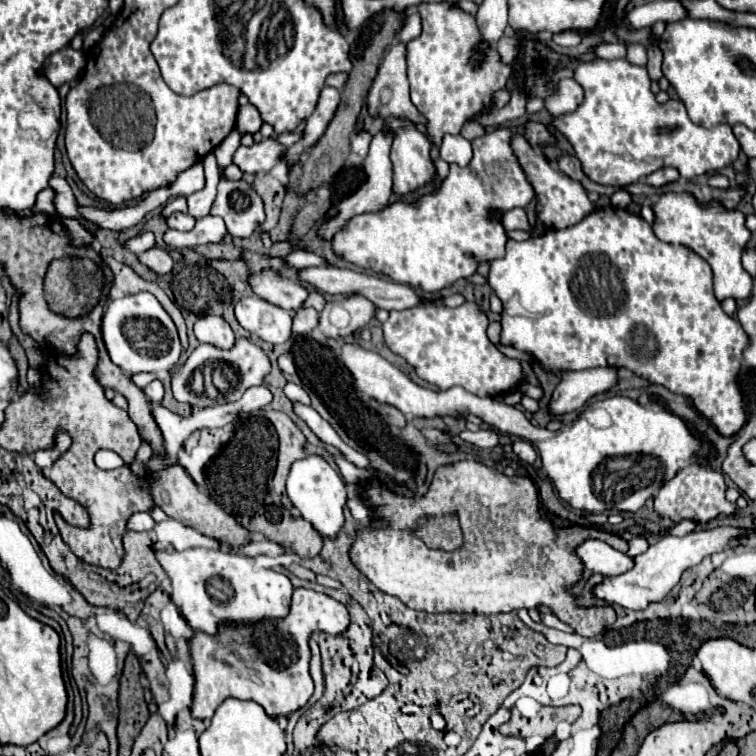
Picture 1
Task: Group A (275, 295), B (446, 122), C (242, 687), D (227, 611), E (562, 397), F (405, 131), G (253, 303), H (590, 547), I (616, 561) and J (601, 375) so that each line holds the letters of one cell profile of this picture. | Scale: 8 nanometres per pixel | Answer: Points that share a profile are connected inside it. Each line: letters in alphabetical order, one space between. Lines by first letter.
A
B
C
D
E J
F
G
H I

